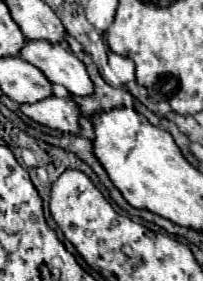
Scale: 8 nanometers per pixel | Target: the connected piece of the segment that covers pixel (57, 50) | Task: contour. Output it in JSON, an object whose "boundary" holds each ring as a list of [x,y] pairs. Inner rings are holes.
{"boundary":[[[26,39],[24,47],[20,49],[20,57],[38,67],[50,83],[60,83],[74,95],[86,95],[90,89],[94,89],[82,61],[66,51],[60,43]]]}

